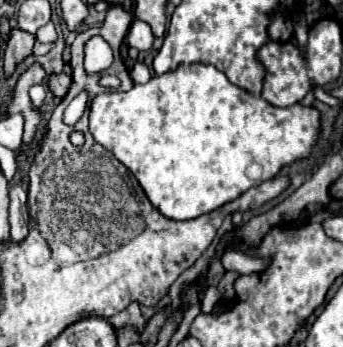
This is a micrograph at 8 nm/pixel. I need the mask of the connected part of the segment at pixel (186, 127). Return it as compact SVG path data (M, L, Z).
M181 64L175 70L153 76L147 84L135 84L129 92L101 94L91 104L89 130L93 138L115 154L137 178L149 202L171 220L191 220L221 208L249 188L273 180L283 166L309 158L321 132L321 112L315 106L293 104L277 108L227 80L211 64Z

